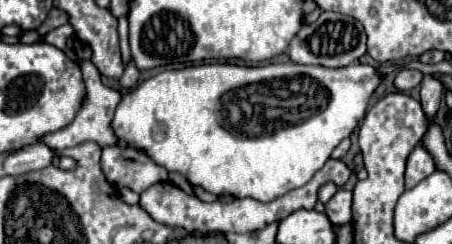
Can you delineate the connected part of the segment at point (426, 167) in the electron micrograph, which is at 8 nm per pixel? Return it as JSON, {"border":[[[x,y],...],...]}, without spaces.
{"border":[[[418,145],[410,153],[408,163],[406,163],[406,189],[412,189],[414,185],[418,185],[422,179],[432,175],[434,171],[436,171],[436,165],[434,165],[432,155],[422,145]]]}

